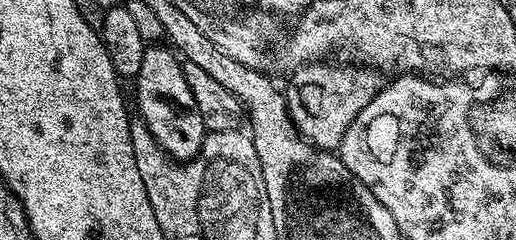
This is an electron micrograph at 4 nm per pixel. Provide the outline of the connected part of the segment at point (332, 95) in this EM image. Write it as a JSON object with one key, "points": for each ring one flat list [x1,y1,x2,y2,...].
{"points":[[312,60,297,65,286,85,288,115,300,131,300,136,319,150,335,151,344,139,346,128,354,124,358,112,374,100,382,85,381,71,359,65,331,66,328,60]]}

